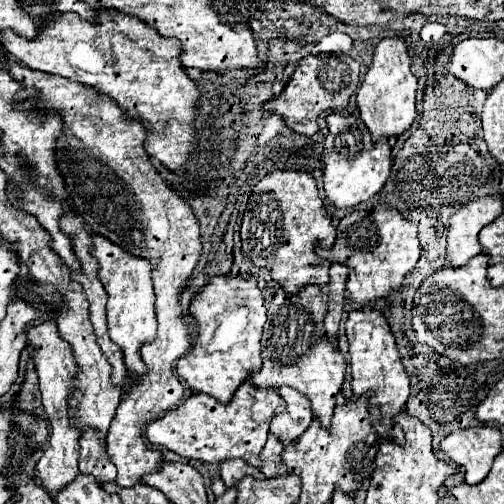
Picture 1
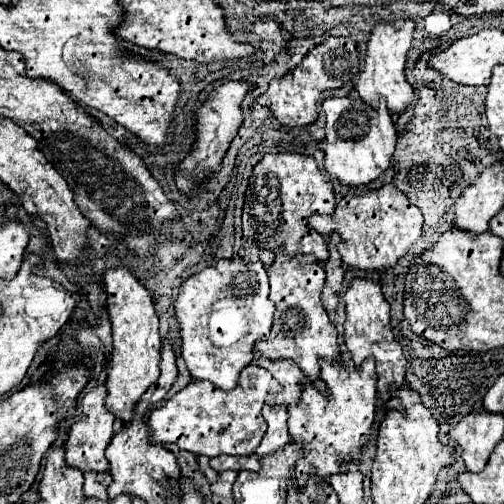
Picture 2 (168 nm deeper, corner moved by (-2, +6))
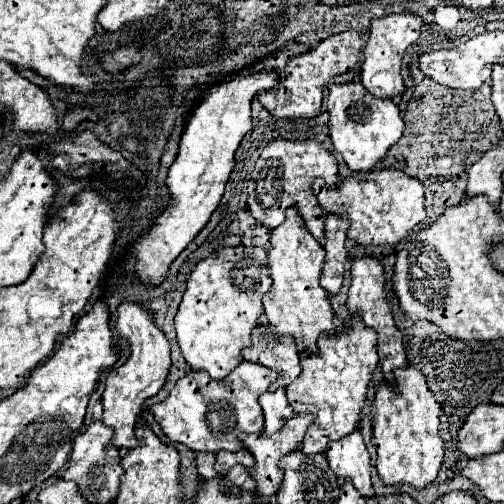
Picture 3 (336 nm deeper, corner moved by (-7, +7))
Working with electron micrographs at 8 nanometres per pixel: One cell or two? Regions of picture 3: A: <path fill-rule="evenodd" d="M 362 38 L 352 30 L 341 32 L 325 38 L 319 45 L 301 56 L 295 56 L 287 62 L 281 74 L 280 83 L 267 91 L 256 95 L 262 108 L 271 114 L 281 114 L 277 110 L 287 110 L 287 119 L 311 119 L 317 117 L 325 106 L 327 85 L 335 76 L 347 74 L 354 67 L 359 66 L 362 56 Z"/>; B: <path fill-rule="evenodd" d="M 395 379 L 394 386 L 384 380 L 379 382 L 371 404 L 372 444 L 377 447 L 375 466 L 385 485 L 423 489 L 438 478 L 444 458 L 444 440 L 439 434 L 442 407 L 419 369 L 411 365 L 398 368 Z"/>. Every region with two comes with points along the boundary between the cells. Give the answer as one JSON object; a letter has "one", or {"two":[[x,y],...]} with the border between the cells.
{"A":"one","B":"one"}

